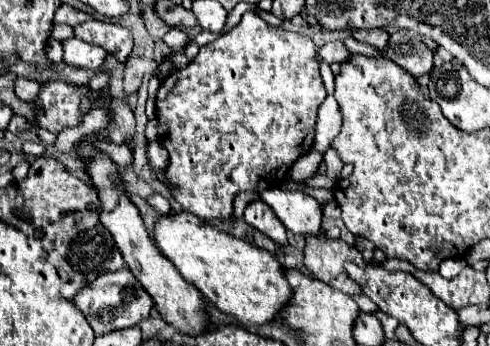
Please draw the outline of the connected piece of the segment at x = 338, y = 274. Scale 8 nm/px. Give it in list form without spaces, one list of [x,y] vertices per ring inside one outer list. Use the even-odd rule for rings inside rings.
[[[325,233],[307,235],[303,255],[305,255],[305,267],[323,283],[347,295],[361,293],[359,285],[347,277],[343,263],[353,261],[357,265],[363,265],[365,261],[361,251],[347,245],[343,239],[329,239],[325,237]]]

